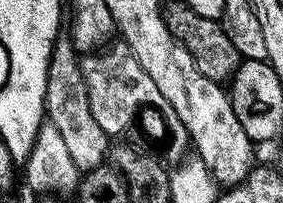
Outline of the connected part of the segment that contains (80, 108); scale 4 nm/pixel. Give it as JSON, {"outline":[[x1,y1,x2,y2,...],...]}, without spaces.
{"outline":[[66,37,59,38,54,44,54,52,50,58,46,86,46,119,56,125,56,129,60,129,60,137,64,137,64,145,79,172,85,173,104,163,108,155,108,136,104,129,100,129,100,125,96,125,96,117,92,117,80,55,73,42]]}

